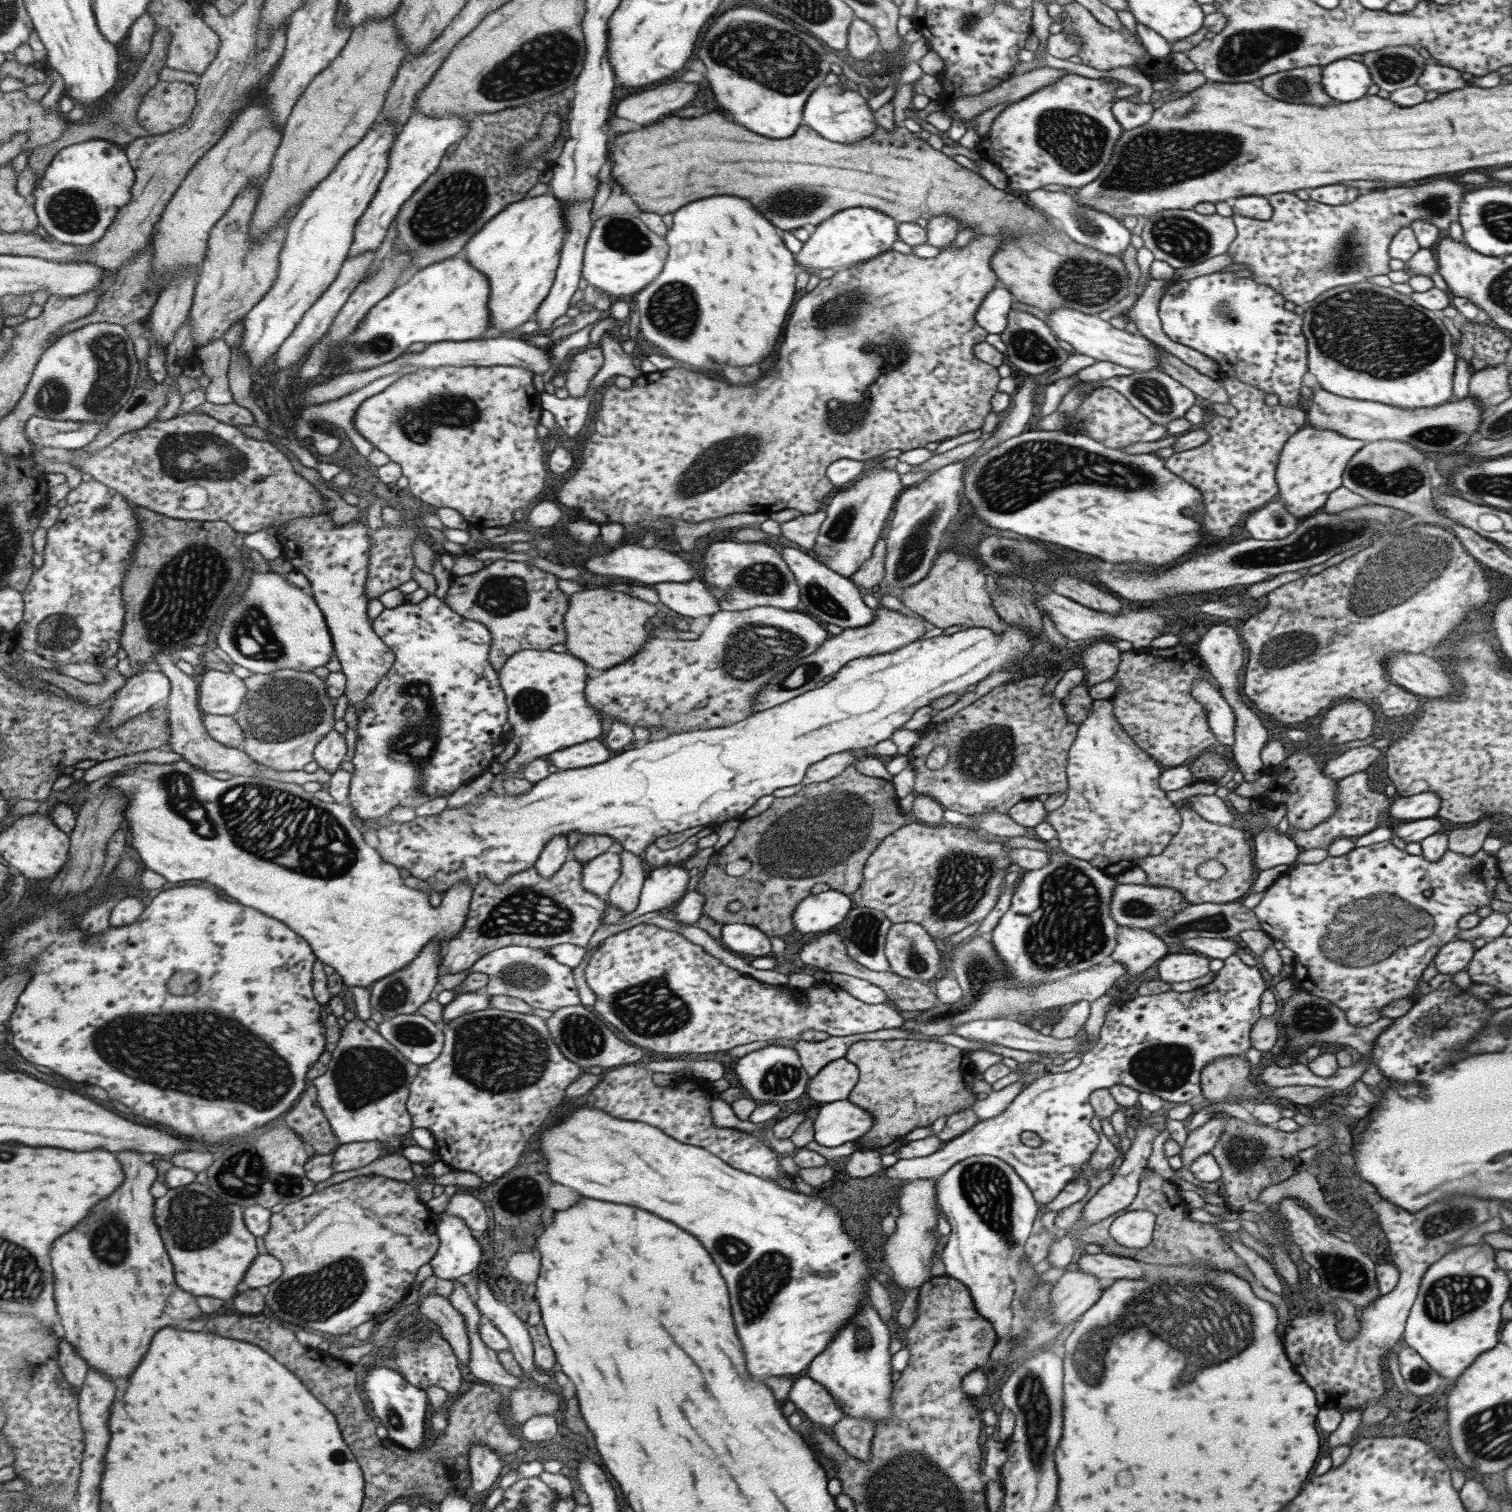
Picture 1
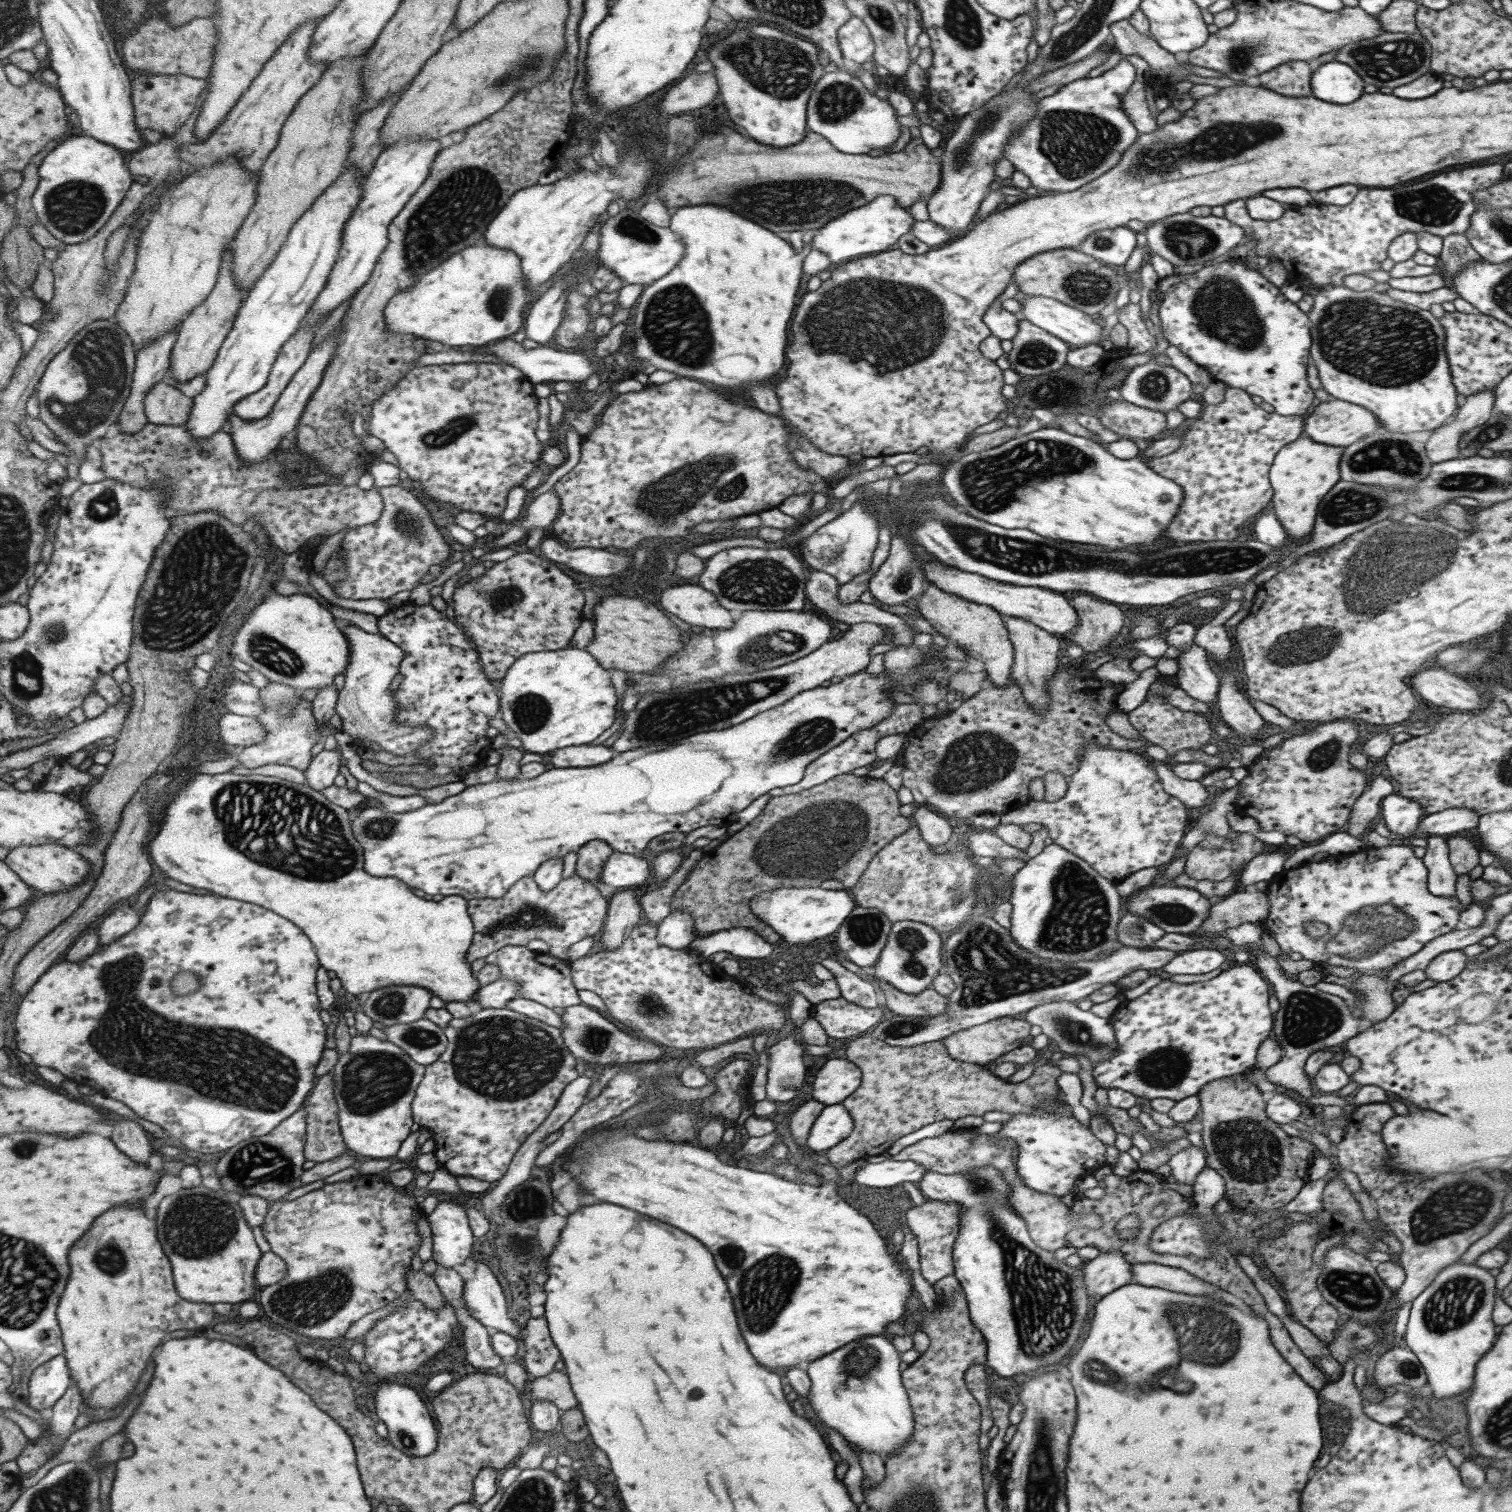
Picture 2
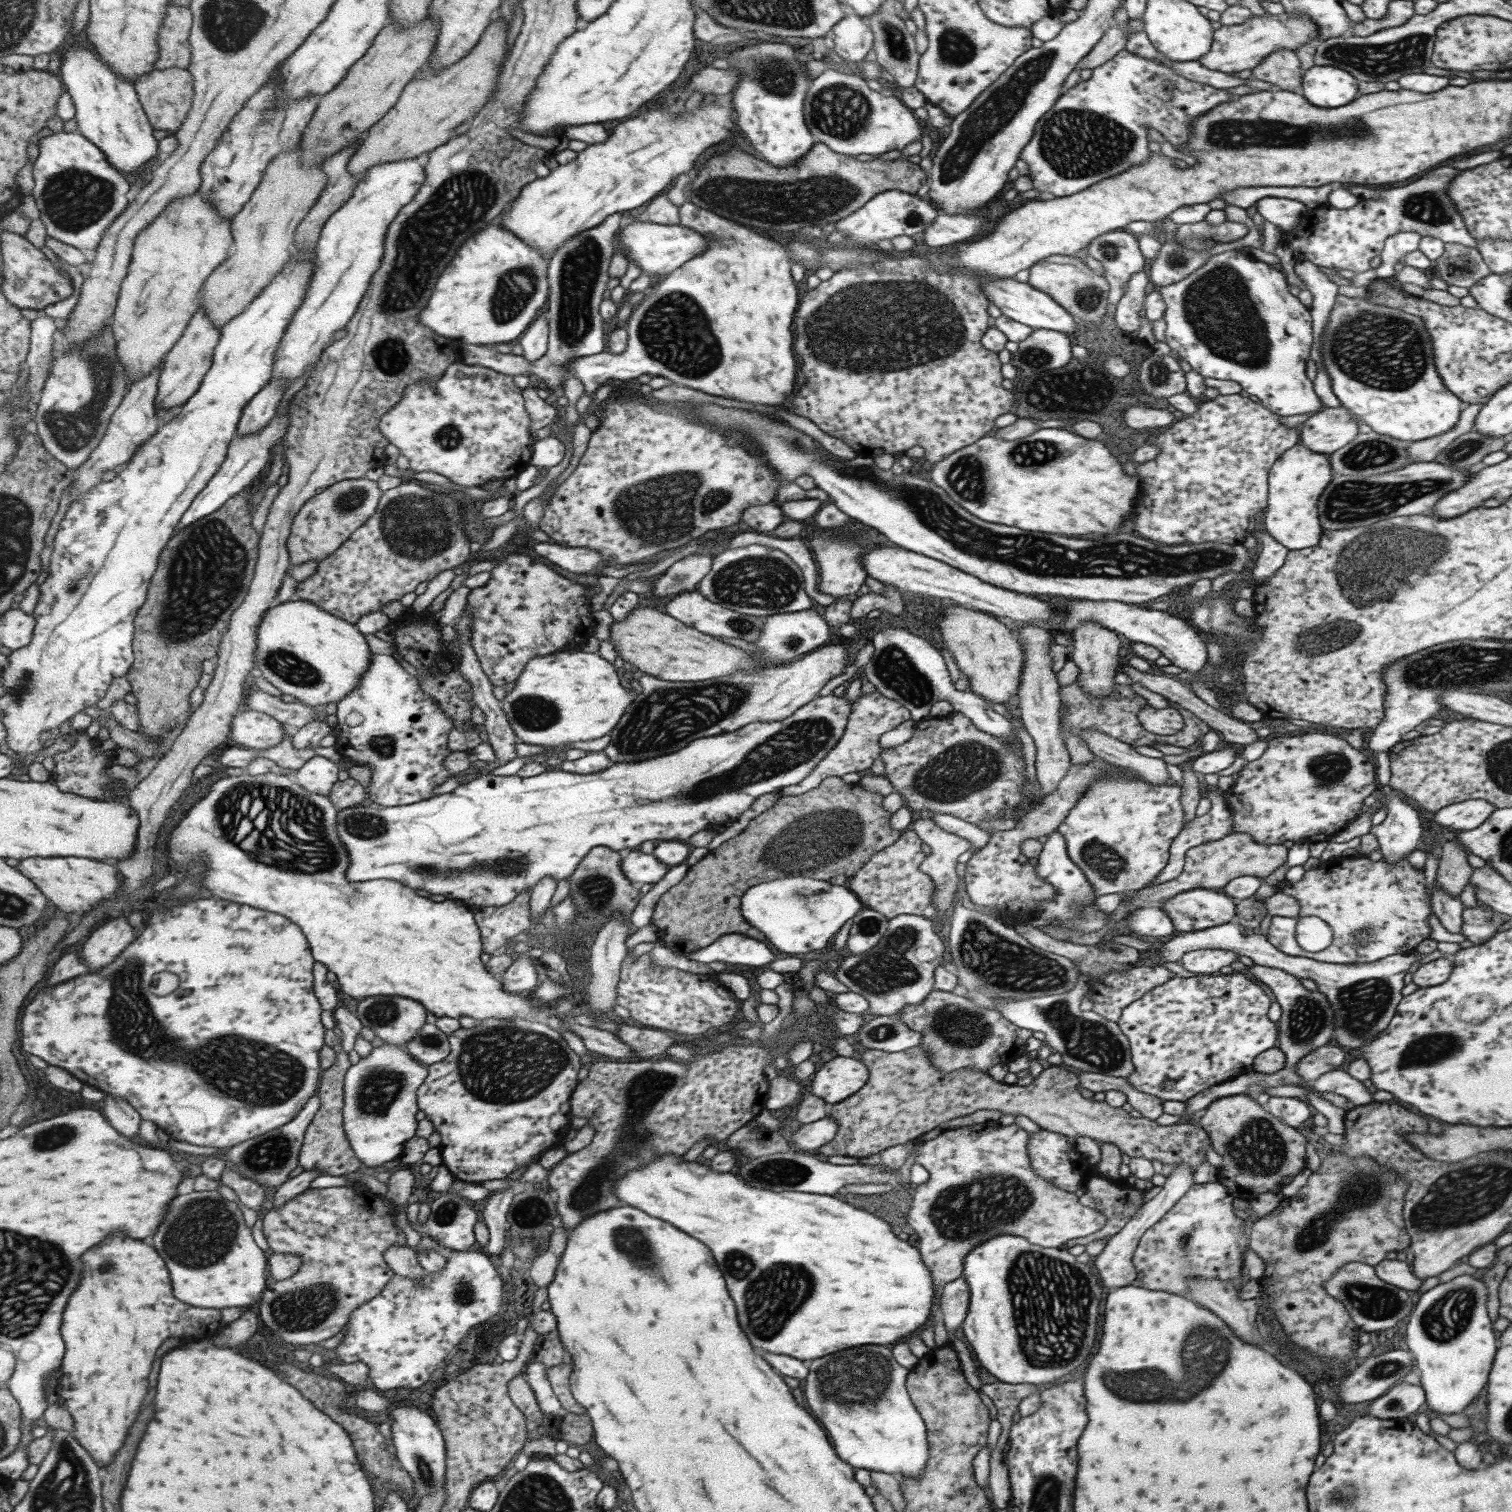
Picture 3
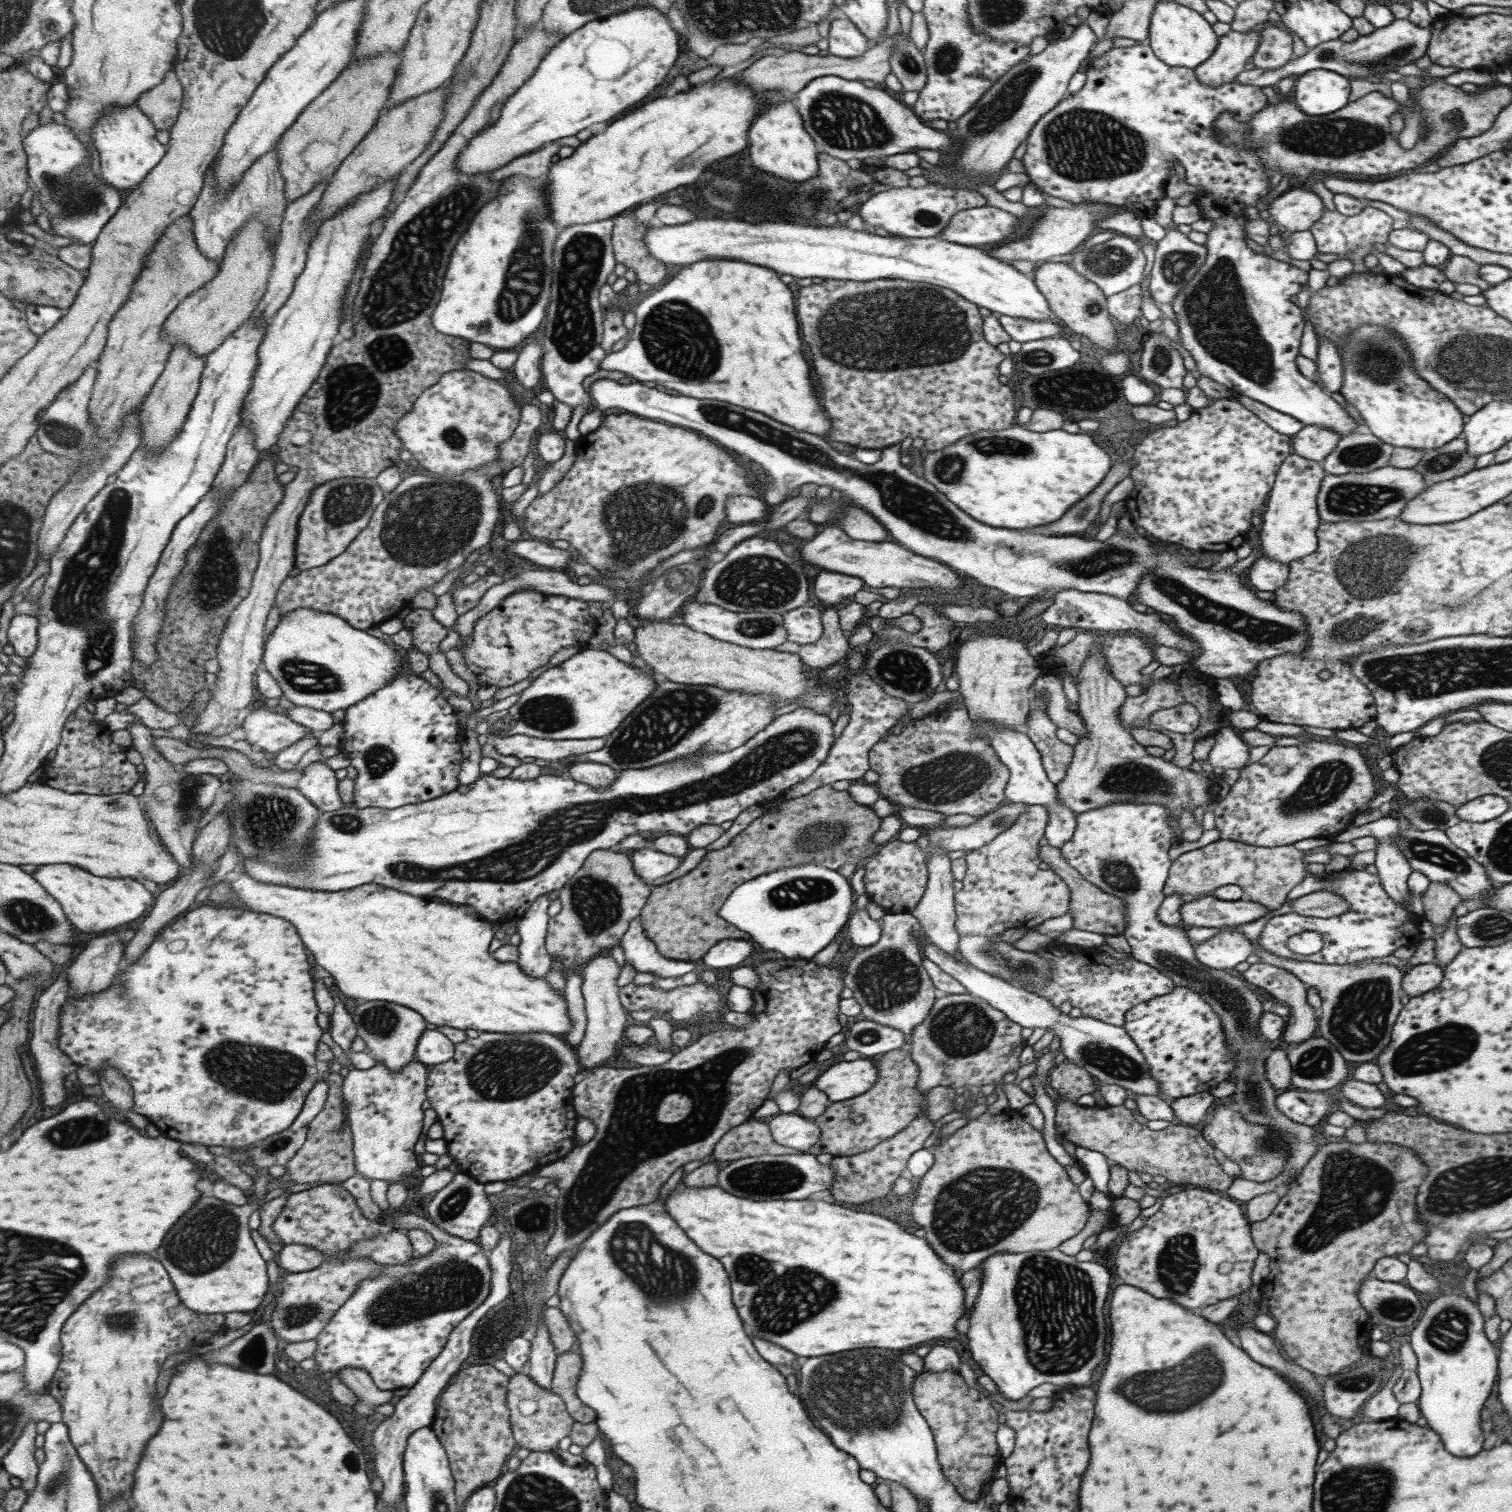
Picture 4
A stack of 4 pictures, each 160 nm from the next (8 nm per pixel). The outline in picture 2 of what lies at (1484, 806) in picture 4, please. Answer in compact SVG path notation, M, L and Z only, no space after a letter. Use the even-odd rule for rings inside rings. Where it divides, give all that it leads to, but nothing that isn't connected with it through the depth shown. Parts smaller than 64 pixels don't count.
M1447 808L1439 812L1423 815L1418 822L1417 830L1429 835L1452 835L1461 830L1471 830L1478 823L1478 816L1470 808Z

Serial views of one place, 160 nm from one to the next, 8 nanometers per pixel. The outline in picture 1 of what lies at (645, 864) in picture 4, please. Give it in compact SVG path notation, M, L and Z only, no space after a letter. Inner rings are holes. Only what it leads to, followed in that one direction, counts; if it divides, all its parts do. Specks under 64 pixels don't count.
M605 851L587 862L587 874L583 874L583 888L605 899L618 881L619 874L621 874L619 854Z

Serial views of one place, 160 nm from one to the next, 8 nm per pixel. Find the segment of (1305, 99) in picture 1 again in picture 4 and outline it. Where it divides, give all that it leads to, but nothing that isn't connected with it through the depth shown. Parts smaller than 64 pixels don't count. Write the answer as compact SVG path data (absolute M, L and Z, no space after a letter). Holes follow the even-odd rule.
M1260 22L1256 29L1259 44L1251 57L1251 64L1263 70L1281 68L1291 59L1291 36L1274 28L1269 22Z

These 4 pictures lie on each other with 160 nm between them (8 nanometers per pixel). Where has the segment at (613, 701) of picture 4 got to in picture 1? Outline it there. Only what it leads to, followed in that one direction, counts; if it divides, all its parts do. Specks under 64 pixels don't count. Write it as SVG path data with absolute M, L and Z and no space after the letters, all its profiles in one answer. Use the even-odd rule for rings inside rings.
M523 650L522 653L514 654L498 673L502 687L506 691L506 701L509 705L508 722L512 726L513 734L518 742L518 749L511 758L503 764L504 767L491 780L490 787L486 793L492 792L491 786L499 786L526 768L530 762L541 756L549 756L556 750L590 741L601 734L601 716L595 712L585 694L587 686L587 674L585 674L585 662L567 653L551 652L551 650Z

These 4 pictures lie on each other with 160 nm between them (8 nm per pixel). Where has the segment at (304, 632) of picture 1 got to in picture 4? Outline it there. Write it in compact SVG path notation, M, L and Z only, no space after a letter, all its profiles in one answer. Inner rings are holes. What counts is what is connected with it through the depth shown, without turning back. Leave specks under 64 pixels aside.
M302 608L280 617L278 625L266 638L263 667L274 677L282 694L289 701L295 705L331 713L335 710L345 711L365 700L370 694L390 685L395 677L411 673L410 669L405 670L402 665L400 668L401 662L406 662L403 650L394 645L389 646L385 641L351 626L347 619L312 608Z

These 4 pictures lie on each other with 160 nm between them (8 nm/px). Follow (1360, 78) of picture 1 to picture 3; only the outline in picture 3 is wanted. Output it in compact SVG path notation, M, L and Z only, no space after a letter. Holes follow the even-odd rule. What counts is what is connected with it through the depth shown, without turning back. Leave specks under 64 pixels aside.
M1313 65L1301 78L1298 91L1309 104L1321 108L1345 106L1358 95L1358 80L1337 67Z

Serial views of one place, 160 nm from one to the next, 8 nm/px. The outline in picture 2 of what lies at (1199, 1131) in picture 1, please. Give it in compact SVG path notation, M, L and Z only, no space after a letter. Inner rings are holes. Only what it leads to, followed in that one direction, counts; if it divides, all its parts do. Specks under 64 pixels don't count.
M1190 1145L1169 1157L1170 1175L1179 1184L1192 1184L1197 1173L1206 1166L1206 1157L1199 1147Z

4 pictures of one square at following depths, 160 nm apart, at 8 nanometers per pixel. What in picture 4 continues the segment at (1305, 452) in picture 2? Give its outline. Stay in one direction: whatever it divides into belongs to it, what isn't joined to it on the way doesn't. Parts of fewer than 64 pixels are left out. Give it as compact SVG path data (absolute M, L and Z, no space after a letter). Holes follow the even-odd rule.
M1293 452L1283 459L1268 492L1260 525L1254 531L1261 557L1269 557L1281 565L1287 565L1314 552L1317 544L1316 528L1319 524L1316 498L1324 475L1317 461L1307 460Z

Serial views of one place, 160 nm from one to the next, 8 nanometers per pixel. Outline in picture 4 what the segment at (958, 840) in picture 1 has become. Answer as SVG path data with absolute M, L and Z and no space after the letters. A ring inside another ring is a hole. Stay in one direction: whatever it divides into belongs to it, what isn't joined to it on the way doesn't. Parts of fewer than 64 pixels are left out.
M897 838L883 843L875 854L863 864L863 887L868 900L881 906L890 914L909 913L919 902L927 885L925 852L913 842L901 842Z

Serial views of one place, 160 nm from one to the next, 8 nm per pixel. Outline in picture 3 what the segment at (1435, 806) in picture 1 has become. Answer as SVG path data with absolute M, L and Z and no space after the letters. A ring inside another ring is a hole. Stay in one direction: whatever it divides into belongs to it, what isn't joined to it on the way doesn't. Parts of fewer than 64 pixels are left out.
M1388 785L1382 786L1381 792L1385 795L1385 812L1384 820L1370 828L1370 833L1375 836L1378 842L1378 849L1381 854L1381 860L1387 862L1389 866L1401 862L1403 858L1408 858L1412 852L1416 852L1418 847L1417 841L1422 835L1421 822L1417 812L1404 802L1402 796L1392 791Z

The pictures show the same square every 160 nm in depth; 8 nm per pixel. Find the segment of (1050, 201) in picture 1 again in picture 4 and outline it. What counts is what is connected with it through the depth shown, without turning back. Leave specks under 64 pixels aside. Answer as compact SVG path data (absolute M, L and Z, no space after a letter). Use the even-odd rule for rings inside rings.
M1117 234L1101 244L1095 244L1079 252L1071 252L1071 254L1073 259L1068 263L1069 266L1073 267L1075 272L1083 278L1094 282L1106 297L1127 290L1143 278L1141 274L1145 268L1145 256L1135 238Z

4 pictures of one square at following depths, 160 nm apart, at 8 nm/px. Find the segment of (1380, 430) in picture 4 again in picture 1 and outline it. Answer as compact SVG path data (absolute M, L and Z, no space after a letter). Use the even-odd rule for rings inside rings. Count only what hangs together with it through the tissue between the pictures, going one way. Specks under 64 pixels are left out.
M1368 281L1330 288L1303 309L1301 330L1306 340L1306 368L1327 393L1401 410L1435 408L1452 399L1456 356L1451 337L1441 323L1441 311L1427 310L1415 304L1409 295Z

